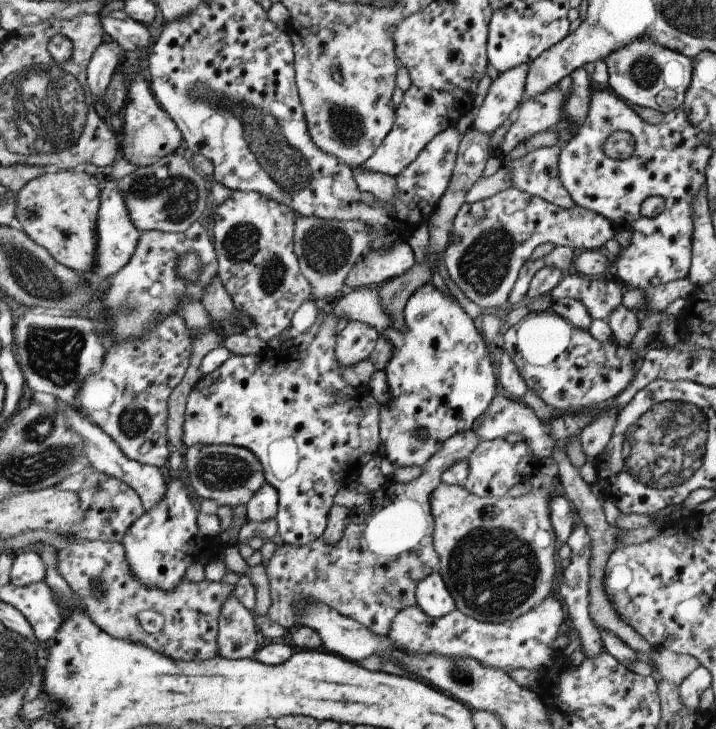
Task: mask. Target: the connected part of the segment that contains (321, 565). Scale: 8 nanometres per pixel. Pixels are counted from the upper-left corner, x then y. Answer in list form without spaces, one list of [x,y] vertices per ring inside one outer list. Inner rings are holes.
[[[483,415],[475,420],[467,432],[454,434],[443,442],[438,452],[434,452],[423,464],[422,474],[418,474],[417,478],[406,483],[393,483],[388,480],[378,483],[378,487],[369,492],[361,506],[348,511],[349,524],[345,526],[343,536],[337,544],[325,544],[321,536],[305,546],[282,544],[281,548],[274,550],[264,568],[270,592],[270,606],[264,614],[265,618],[291,631],[295,627],[295,620],[301,614],[301,606],[307,602],[319,602],[333,608],[341,616],[352,618],[373,634],[387,635],[395,614],[407,606],[416,604],[417,582],[427,574],[439,570],[439,558],[432,544],[434,524],[429,508],[429,496],[435,490],[435,486],[442,481],[443,472],[455,462],[466,460],[471,450],[479,444],[475,428],[481,424],[481,420]]]

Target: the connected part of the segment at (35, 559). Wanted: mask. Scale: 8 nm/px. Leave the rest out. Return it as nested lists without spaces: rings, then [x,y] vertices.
[[[32,551],[16,554],[9,571],[9,583],[13,586],[27,586],[45,578],[45,564],[41,557]]]

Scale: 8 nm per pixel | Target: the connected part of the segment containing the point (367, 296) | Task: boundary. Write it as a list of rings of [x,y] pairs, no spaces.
[[[359,287],[338,297],[329,314],[333,314],[337,322],[343,317],[347,322],[372,326],[379,335],[391,327],[391,315],[381,308],[377,291],[372,287]]]

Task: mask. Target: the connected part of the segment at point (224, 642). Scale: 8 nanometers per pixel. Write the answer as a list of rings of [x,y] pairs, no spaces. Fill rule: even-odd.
[[[233,592],[221,606],[217,627],[217,654],[224,659],[251,659],[257,650],[253,615]]]

